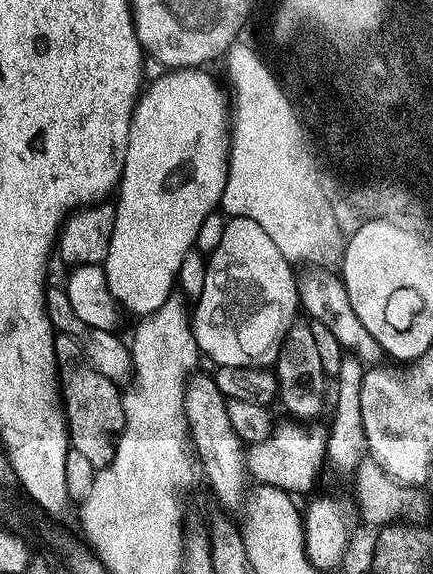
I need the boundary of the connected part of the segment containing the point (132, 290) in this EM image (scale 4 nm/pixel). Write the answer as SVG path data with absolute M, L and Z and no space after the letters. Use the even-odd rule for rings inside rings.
M201 67L191 69L175 69L167 71L163 76L148 82L147 88L137 98L137 106L133 108L133 122L129 128L129 146L125 152L125 166L121 172L119 188L116 190L115 212L113 215L113 230L109 236L109 250L105 256L103 266L106 273L106 285L110 289L110 295L114 297L118 305L126 314L141 313L148 315L154 313L171 296L175 289L177 273L180 264L189 249L196 246L196 237L199 235L199 227L211 212L214 212L221 204L223 187L227 183L227 171L229 170L229 134L227 122L231 117L231 109L227 104L227 93L217 86L217 81Z

